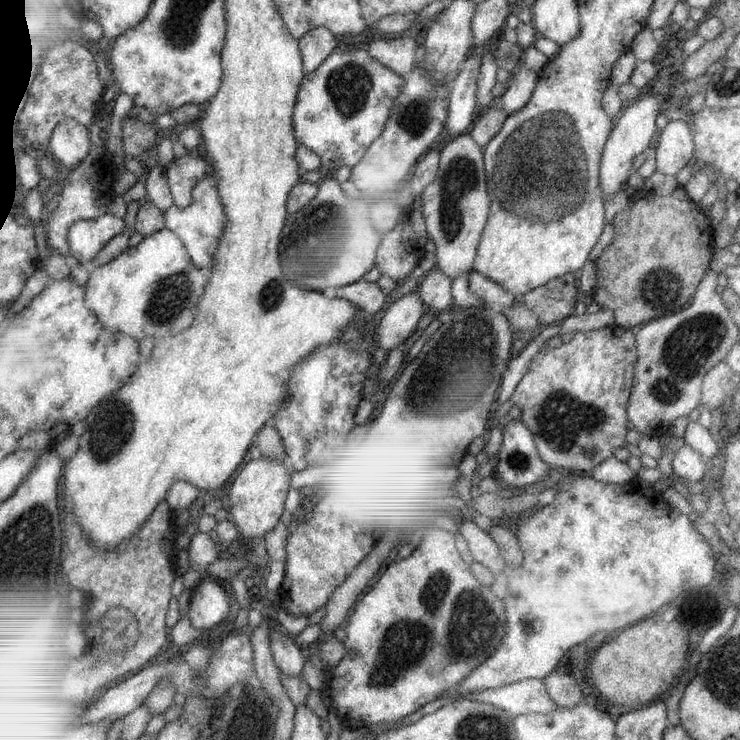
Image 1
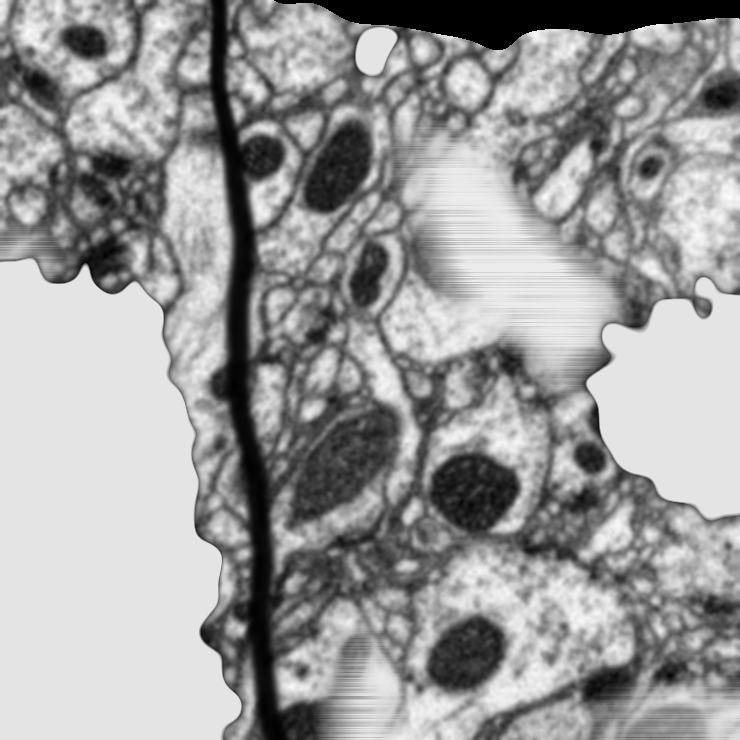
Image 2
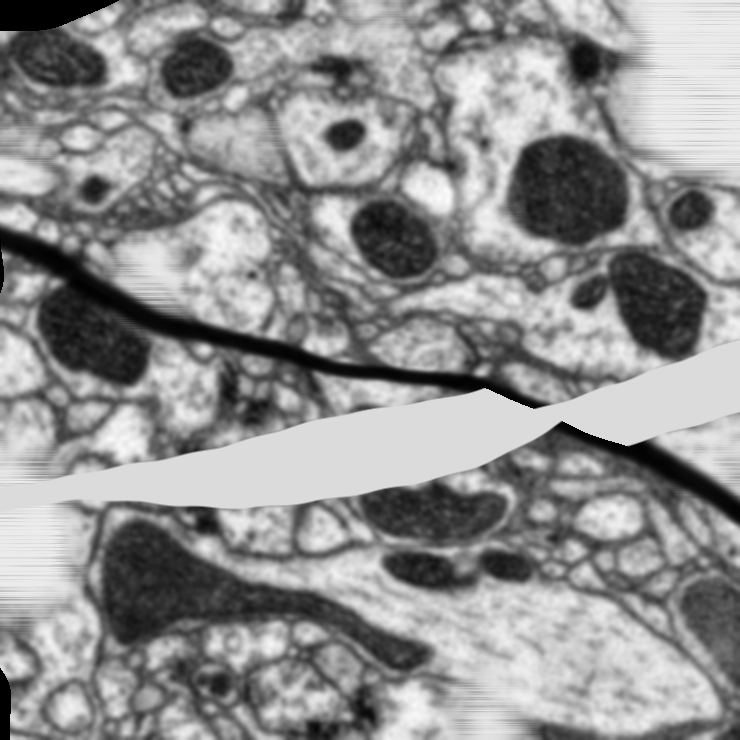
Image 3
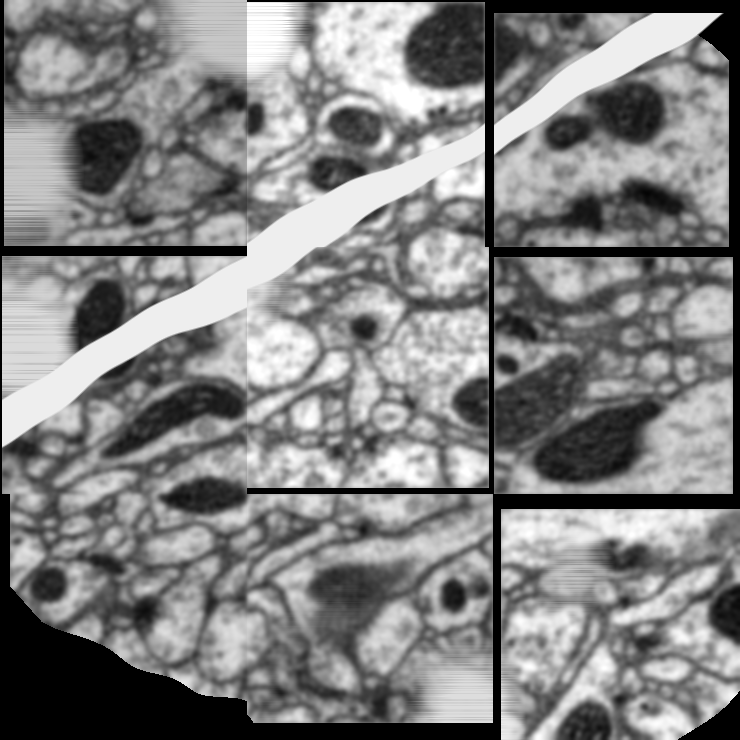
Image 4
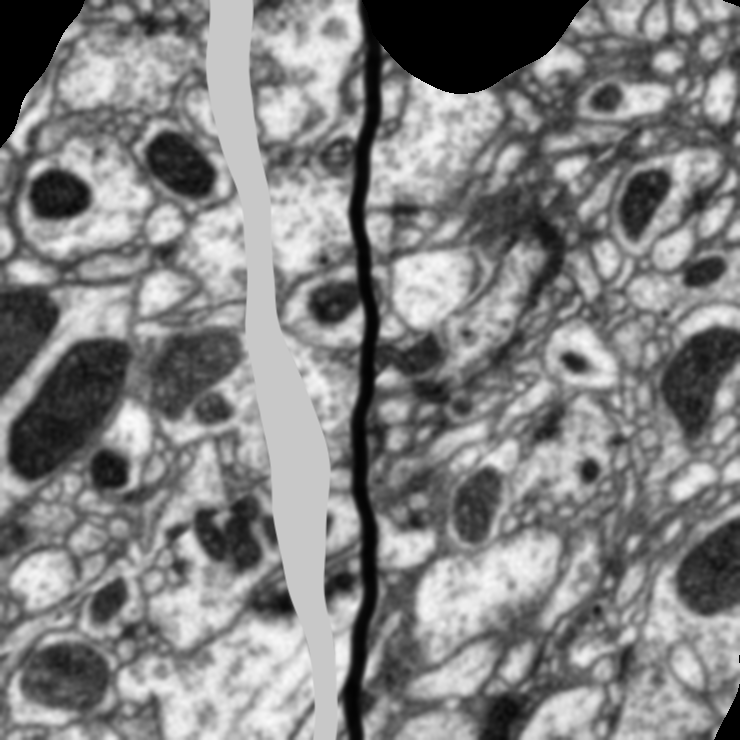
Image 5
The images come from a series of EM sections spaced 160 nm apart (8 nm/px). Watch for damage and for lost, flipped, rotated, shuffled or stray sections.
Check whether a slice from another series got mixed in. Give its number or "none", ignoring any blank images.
none

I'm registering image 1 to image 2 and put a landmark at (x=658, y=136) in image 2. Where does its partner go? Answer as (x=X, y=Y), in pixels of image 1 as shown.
(x=727, y=61)

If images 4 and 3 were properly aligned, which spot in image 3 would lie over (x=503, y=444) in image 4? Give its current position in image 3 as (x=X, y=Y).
(x=387, y=541)

